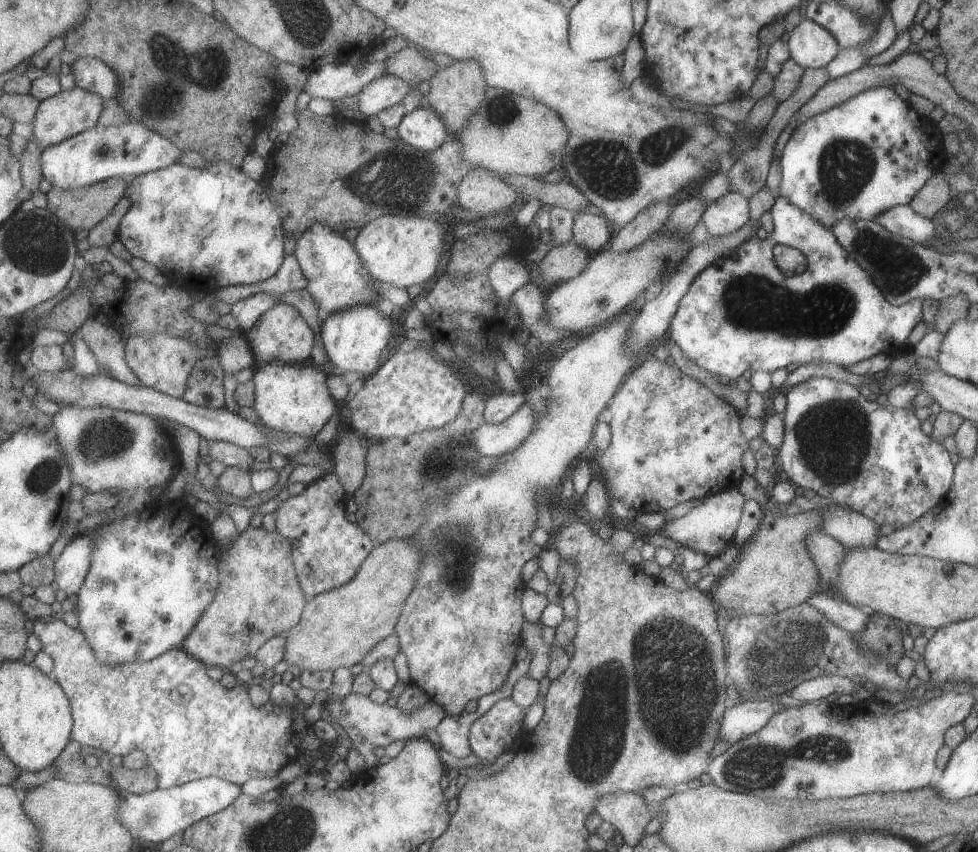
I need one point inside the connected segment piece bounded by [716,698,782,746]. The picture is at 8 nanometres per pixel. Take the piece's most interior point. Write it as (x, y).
(741, 719)

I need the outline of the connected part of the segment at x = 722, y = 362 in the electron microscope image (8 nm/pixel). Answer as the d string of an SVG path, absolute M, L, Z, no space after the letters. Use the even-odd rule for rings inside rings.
M777 197L770 211L773 229L766 238L761 240L753 234L741 241L731 254L720 256L702 268L680 296L667 336L689 360L711 374L726 376L732 382L745 370L771 373L791 362L798 365L833 362L846 369L879 352L896 357L912 349L907 336L922 320L922 299L911 299L897 307L889 304L873 279L843 250L829 227L811 219L785 197ZM775 244L800 250L807 260L807 268L796 275L783 274L771 254Z

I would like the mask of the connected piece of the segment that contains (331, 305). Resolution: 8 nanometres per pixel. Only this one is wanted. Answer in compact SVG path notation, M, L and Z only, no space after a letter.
M315 223L309 227L296 243L295 256L308 280L307 290L318 299L319 318L322 322L337 311L344 311L361 303L378 304L386 315L395 312L395 305L391 300L381 297L371 287L371 282L379 280L371 276L356 246L329 225Z

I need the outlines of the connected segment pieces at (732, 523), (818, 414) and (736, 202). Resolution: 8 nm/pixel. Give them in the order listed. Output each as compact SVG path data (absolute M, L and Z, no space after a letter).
M729 489L705 497L703 503L699 503L685 515L663 524L660 533L673 539L679 546L704 554L710 560L718 557L727 546L733 544L734 532L746 500L737 489Z
M810 377L807 380L792 385L785 389L784 396L786 398L784 413L782 419L784 422L784 437L782 445L778 448L777 454L779 456L779 464L781 470L785 472L787 478L793 482L794 485L800 486L802 489L809 488L817 493L818 501L832 500L837 505L847 506L847 508L860 512L863 516L870 518L874 523L879 525L894 524L896 528L904 527L906 524L917 520L929 508L935 506L945 495L949 487L952 485L952 476L954 466L949 461L949 452L945 450L941 443L935 442L929 435L925 435L919 427L920 421L915 416L915 413L892 407L889 404L880 406L878 403L869 402L861 396L859 390L844 383L830 379L829 377Z
M728 190L705 207L700 219L710 237L731 234L750 220L748 198Z

